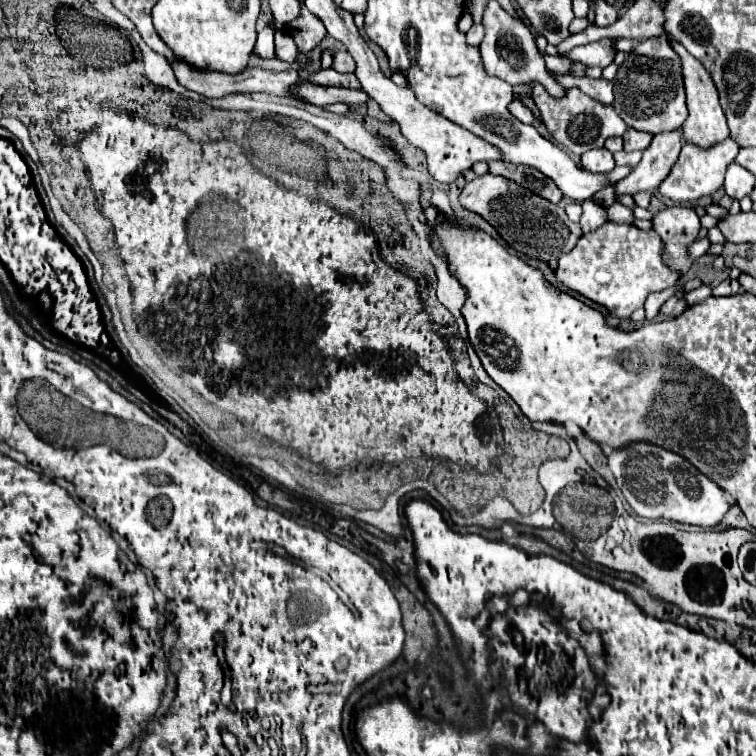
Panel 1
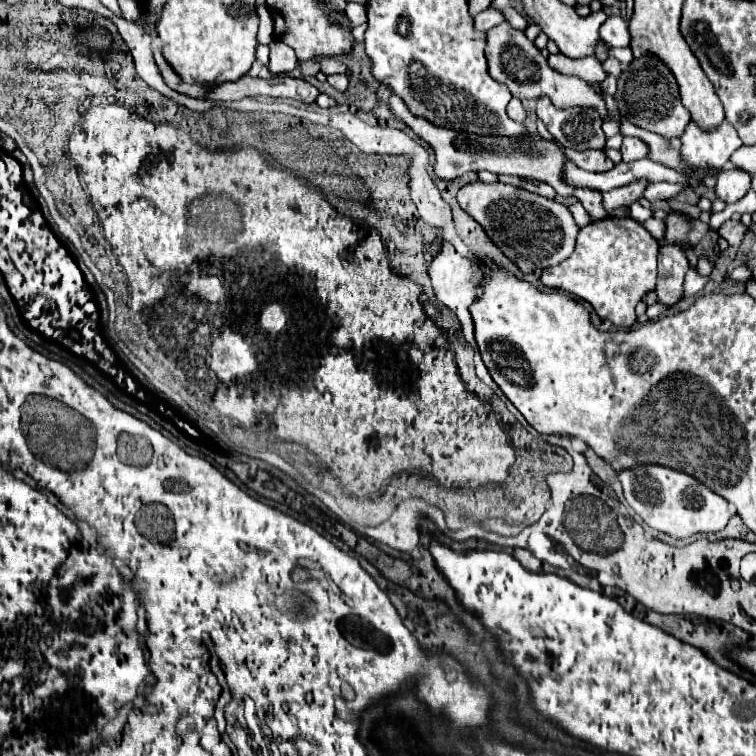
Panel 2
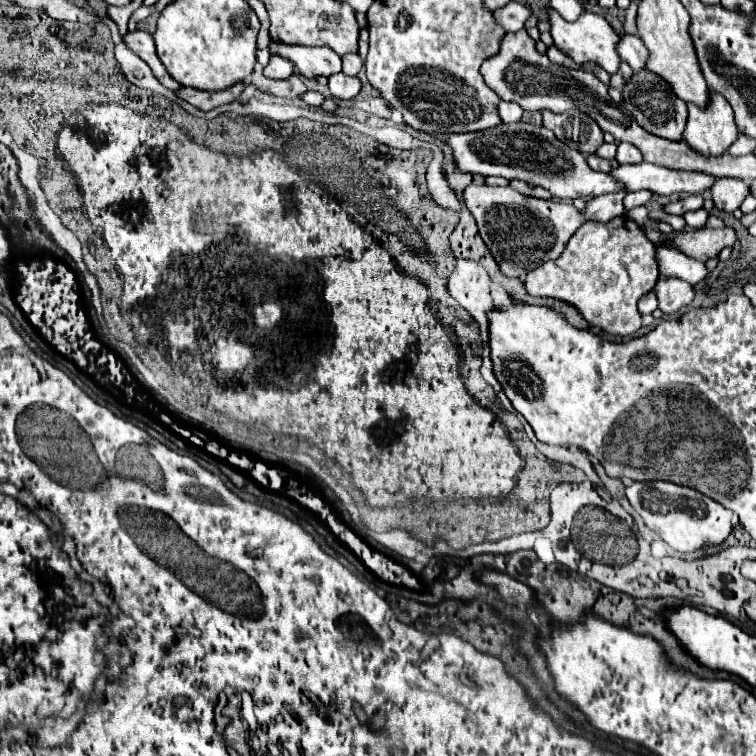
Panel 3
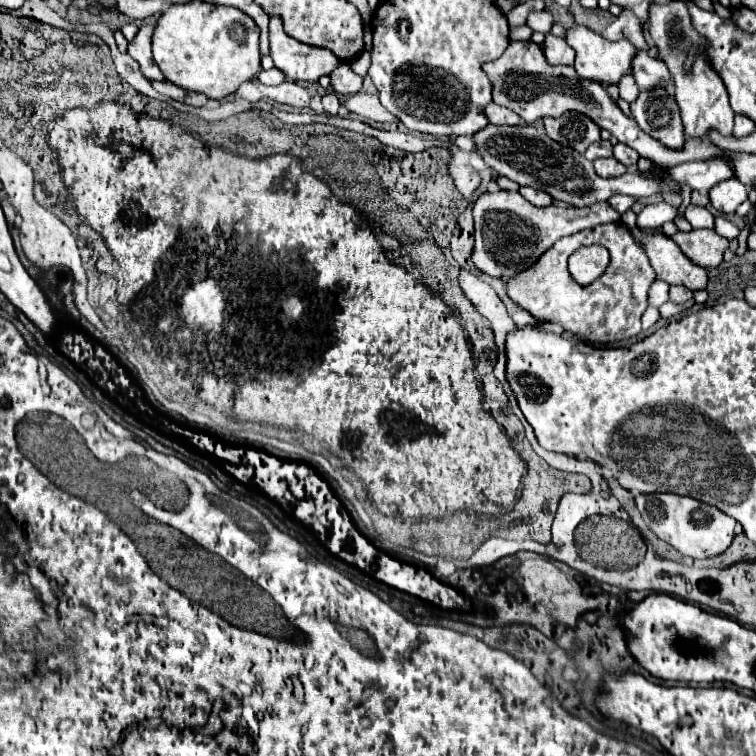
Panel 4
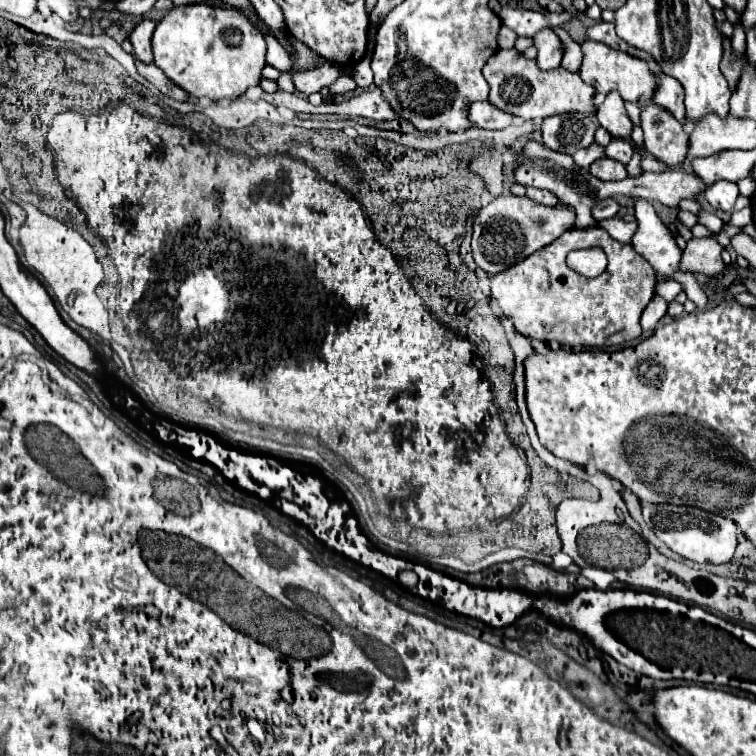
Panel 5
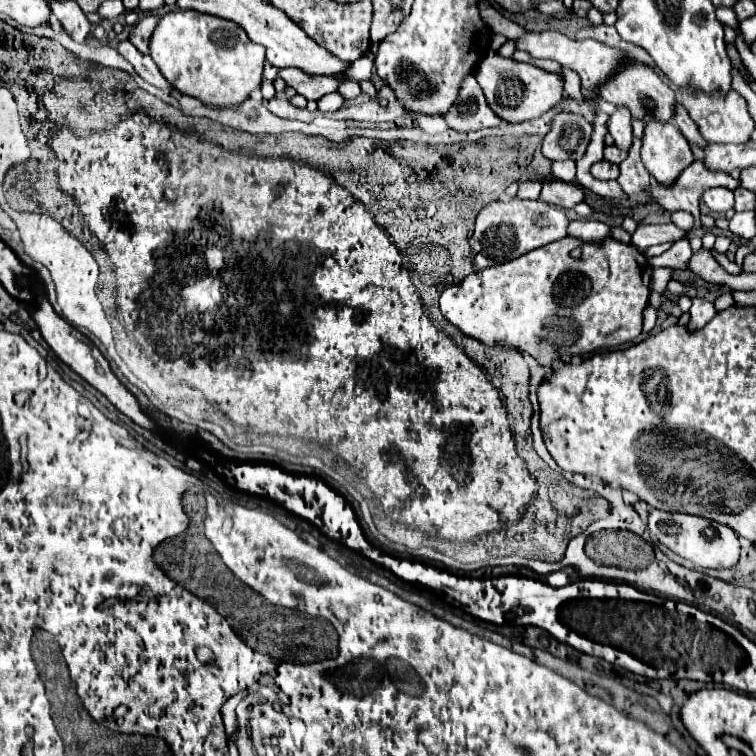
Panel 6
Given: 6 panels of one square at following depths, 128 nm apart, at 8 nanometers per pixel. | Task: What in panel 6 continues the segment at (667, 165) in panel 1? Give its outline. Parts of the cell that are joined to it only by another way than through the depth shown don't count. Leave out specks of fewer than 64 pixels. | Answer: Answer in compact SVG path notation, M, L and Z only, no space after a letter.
M510 198L506 202L496 200L490 202L476 218L476 230L470 238L470 246L474 250L474 264L484 270L494 264L504 264L508 260L514 260L530 250L536 250L540 246L546 246L554 240L560 240L566 236L568 218L564 210L544 204L540 200L520 200Z

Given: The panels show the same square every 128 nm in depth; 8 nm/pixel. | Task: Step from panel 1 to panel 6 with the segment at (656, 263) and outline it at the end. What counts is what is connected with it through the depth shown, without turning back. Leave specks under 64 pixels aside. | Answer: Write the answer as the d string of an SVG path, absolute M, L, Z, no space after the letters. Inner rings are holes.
M564 236L556 244L546 244L512 262L470 274L460 284L446 288L440 296L440 310L464 334L488 346L512 346L514 350L528 352L542 366L550 366L564 352L574 356L636 340L642 334L642 310L648 306L650 270L646 256L632 244L622 244L610 236L600 242L582 242L574 236ZM574 248L582 250L582 260L570 258Z

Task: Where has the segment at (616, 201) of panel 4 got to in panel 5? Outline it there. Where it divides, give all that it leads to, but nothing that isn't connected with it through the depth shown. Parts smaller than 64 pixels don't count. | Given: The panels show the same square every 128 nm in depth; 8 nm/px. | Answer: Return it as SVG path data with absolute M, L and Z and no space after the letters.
M608 198L608 200L598 202L596 208L592 208L592 216L594 216L596 220L614 218L614 216L618 216L618 210L620 210L620 204L618 204L614 198Z

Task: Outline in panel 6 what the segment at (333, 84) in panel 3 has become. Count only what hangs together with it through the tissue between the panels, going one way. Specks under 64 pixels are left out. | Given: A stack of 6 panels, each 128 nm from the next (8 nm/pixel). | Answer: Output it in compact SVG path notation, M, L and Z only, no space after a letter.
M342 82L338 92L346 98L346 100L352 100L352 98L358 98L360 96L360 86L356 82Z

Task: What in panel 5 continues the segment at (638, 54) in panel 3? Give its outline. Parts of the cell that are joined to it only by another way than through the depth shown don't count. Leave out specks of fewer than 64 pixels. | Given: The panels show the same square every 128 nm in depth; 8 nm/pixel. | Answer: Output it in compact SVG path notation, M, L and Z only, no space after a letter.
M656 72L656 90L652 96L654 104L664 106L666 110L670 110L674 114L676 120L680 120L682 124L686 124L684 120L684 88L680 86L680 82L664 72Z

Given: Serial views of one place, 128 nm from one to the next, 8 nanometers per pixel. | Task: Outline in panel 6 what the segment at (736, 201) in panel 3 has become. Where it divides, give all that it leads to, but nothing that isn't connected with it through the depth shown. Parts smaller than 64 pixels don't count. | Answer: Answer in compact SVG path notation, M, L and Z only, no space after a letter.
M710 188L704 192L702 200L712 212L726 214L730 208L734 208L734 192L730 188Z

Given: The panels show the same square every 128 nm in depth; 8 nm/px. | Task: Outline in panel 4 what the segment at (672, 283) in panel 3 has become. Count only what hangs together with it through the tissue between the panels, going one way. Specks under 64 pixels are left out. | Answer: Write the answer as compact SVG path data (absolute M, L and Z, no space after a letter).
M670 286L670 302L674 304L684 304L692 298L692 292L684 286Z

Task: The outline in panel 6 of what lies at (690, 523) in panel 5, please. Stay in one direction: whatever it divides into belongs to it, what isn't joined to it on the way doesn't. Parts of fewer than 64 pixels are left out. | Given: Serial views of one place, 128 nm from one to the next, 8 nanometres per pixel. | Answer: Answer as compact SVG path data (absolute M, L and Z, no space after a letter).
M652 508L648 516L648 530L672 552L676 552L686 560L692 560L696 566L702 566L702 568L732 568L740 556L740 544L734 530L730 526L718 524L702 516L664 512L664 510Z

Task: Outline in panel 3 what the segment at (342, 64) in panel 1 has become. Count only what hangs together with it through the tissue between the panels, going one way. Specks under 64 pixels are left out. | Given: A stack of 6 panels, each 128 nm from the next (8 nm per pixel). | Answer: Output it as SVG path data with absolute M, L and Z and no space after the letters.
M280 42L270 44L270 52L278 52L280 56L292 60L296 72L304 74L306 78L316 76L332 76L342 70L342 60L330 48L304 48L304 46L286 46Z

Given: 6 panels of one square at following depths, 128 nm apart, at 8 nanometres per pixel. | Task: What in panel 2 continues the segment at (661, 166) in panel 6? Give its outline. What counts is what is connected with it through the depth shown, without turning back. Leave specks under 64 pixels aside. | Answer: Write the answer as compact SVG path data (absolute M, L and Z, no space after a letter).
M644 54L634 58L618 78L616 100L622 110L622 116L644 130L654 130L664 138L678 138L686 130L690 122L690 112L684 108L678 92L676 78L672 70L654 54Z

